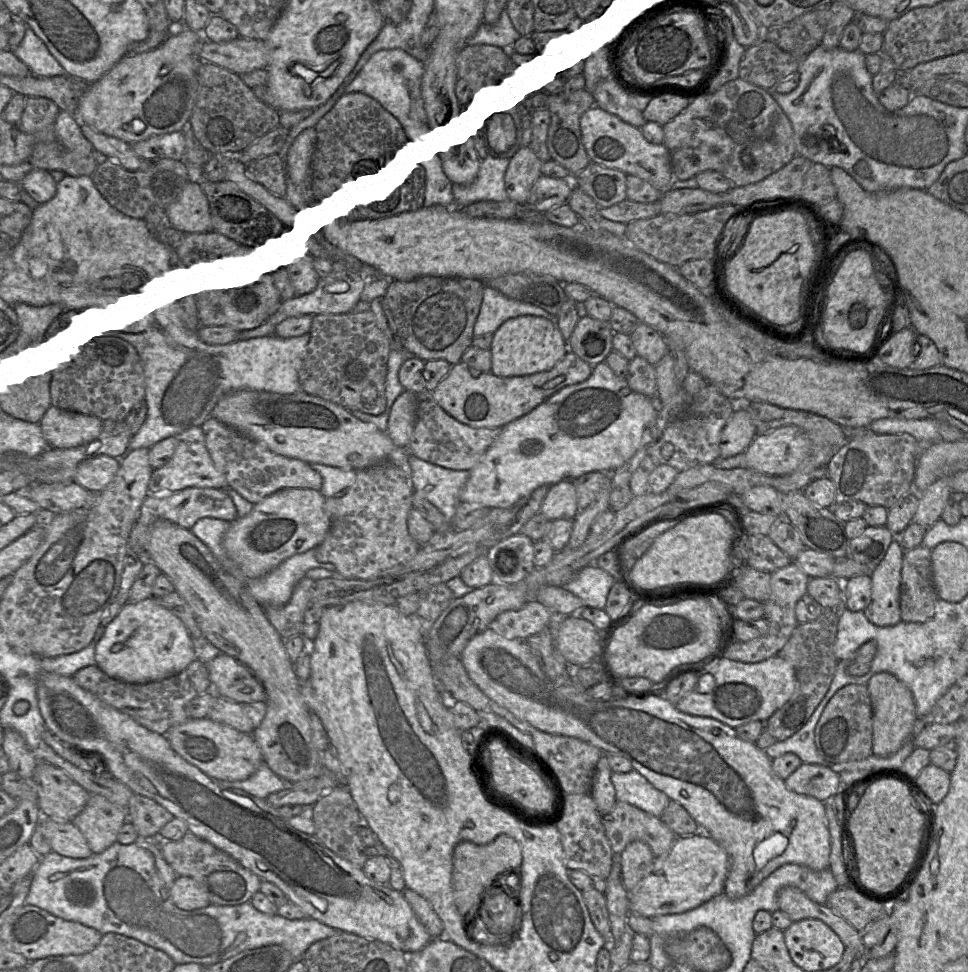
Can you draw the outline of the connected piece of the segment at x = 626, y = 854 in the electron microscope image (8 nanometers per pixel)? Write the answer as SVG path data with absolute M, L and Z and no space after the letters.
M642 841L631 842L619 856L621 879L627 892L630 892L651 871L655 856Z

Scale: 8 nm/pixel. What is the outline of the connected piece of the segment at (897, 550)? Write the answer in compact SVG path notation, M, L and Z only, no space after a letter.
M895 539L871 573L871 602L863 611L876 626L894 626L901 620L900 585L904 550Z

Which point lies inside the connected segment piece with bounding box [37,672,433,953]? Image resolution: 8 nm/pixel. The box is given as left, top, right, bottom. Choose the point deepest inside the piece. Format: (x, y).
(327, 888)

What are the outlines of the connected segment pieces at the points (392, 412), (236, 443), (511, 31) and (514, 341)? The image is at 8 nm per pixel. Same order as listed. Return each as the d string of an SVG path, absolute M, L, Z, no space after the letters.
M403 390L394 400L389 410L386 433L398 447L409 445L416 421L417 396Z
M212 416L203 422L201 428L215 468L226 477L229 488L252 504L285 488L320 490L322 477L309 463L276 454Z
M505 10L499 20L493 25L483 23L476 33L468 40L467 45L491 45L501 48L507 57L515 59L514 44L519 39L519 33L513 27Z
M521 315L502 323L492 336L491 372L499 377L522 376L550 370L568 351L554 320L535 315Z

